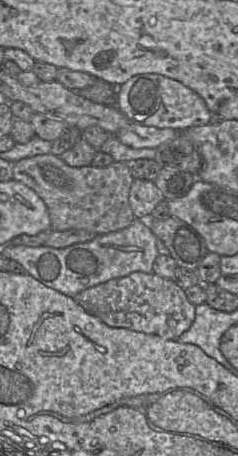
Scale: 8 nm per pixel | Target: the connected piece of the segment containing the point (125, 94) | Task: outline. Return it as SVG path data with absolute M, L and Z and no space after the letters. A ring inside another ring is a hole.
M157 73L136 75L117 86L116 107L130 122L175 130L207 125L212 114L204 99L191 88Z

